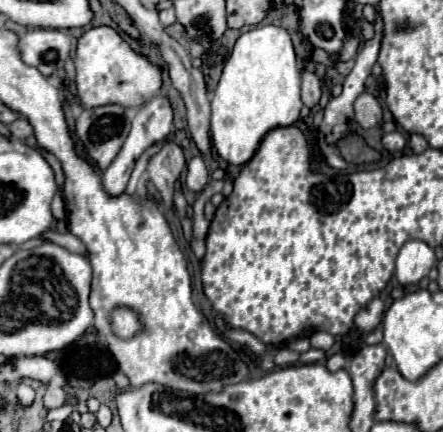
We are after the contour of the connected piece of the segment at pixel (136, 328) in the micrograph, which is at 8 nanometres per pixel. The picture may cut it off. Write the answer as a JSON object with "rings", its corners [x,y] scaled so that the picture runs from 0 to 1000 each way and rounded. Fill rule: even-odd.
{"rings":[[[264,708],[255,713],[251,722],[251,759],[255,759],[255,773],[278,782],[278,787],[291,787],[300,778],[309,778],[314,769],[323,769],[323,741],[318,731],[287,713],[287,708]]]}

